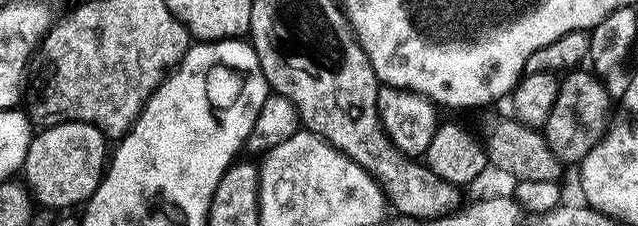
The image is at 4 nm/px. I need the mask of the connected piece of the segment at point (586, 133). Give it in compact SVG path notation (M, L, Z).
M569 71L564 74L558 87L558 98L543 128L551 151L555 151L562 163L579 163L583 160L600 143L611 124L610 90L606 82L600 81L591 71L581 72Z

